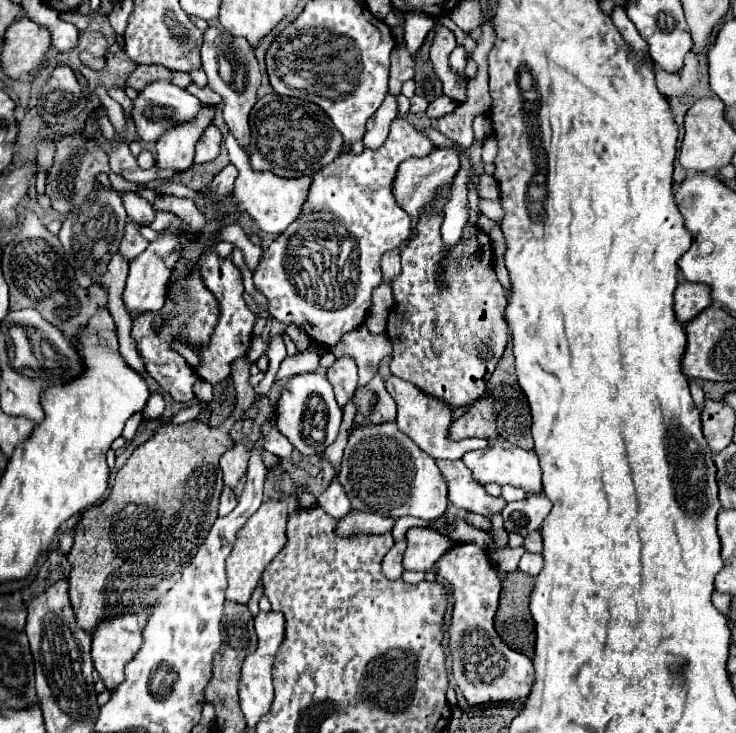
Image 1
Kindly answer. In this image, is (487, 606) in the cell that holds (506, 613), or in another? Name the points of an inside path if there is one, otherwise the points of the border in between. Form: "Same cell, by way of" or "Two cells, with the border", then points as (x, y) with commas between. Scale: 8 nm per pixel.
Two cells, with the border (501, 575), (502, 588), (497, 613), (494, 617), (495, 630), (501, 637), (501, 640), (511, 650), (520, 652), (532, 659)

